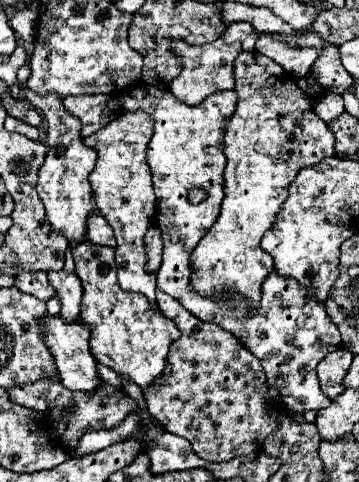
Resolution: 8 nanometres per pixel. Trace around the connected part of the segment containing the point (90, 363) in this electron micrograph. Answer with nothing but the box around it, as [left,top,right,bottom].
[41,316,101,392]

